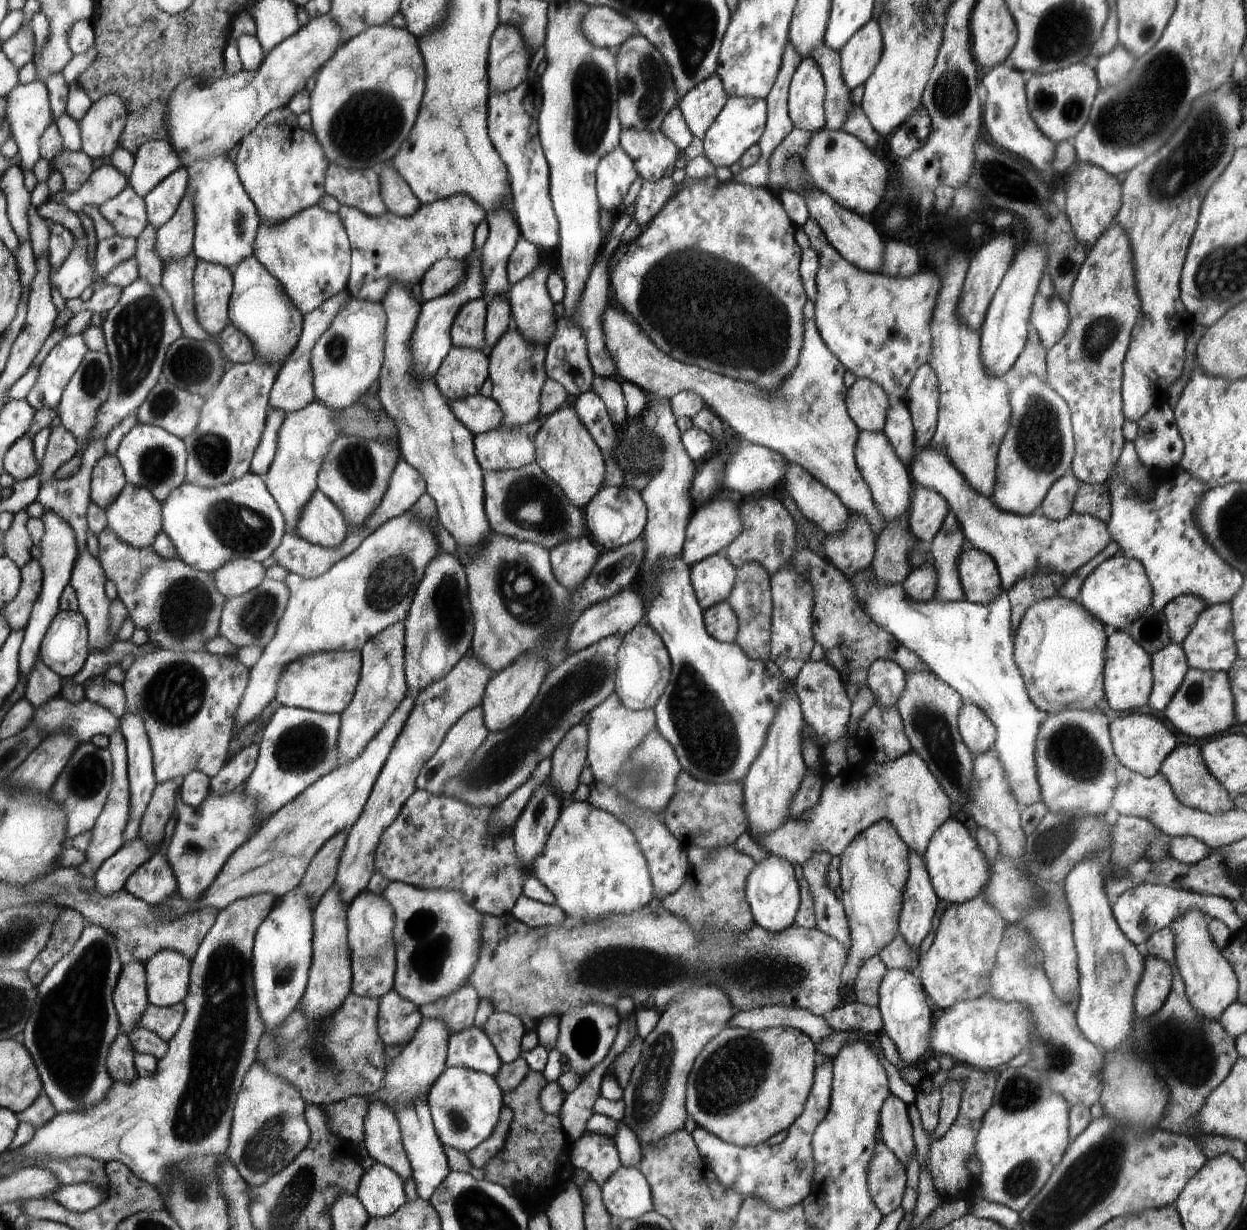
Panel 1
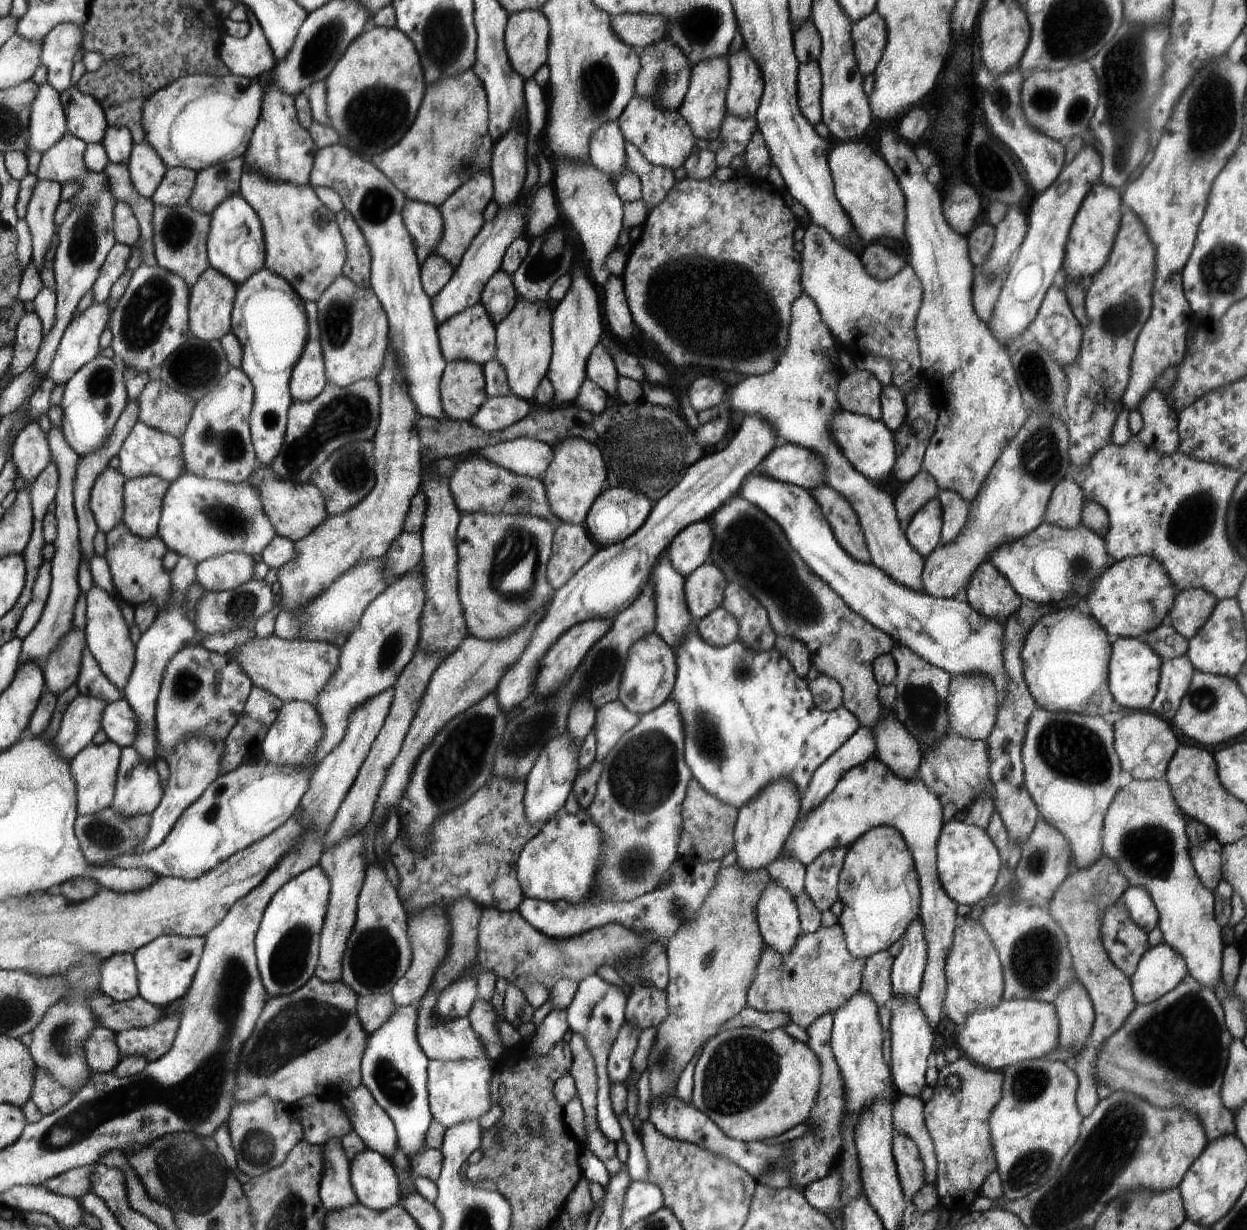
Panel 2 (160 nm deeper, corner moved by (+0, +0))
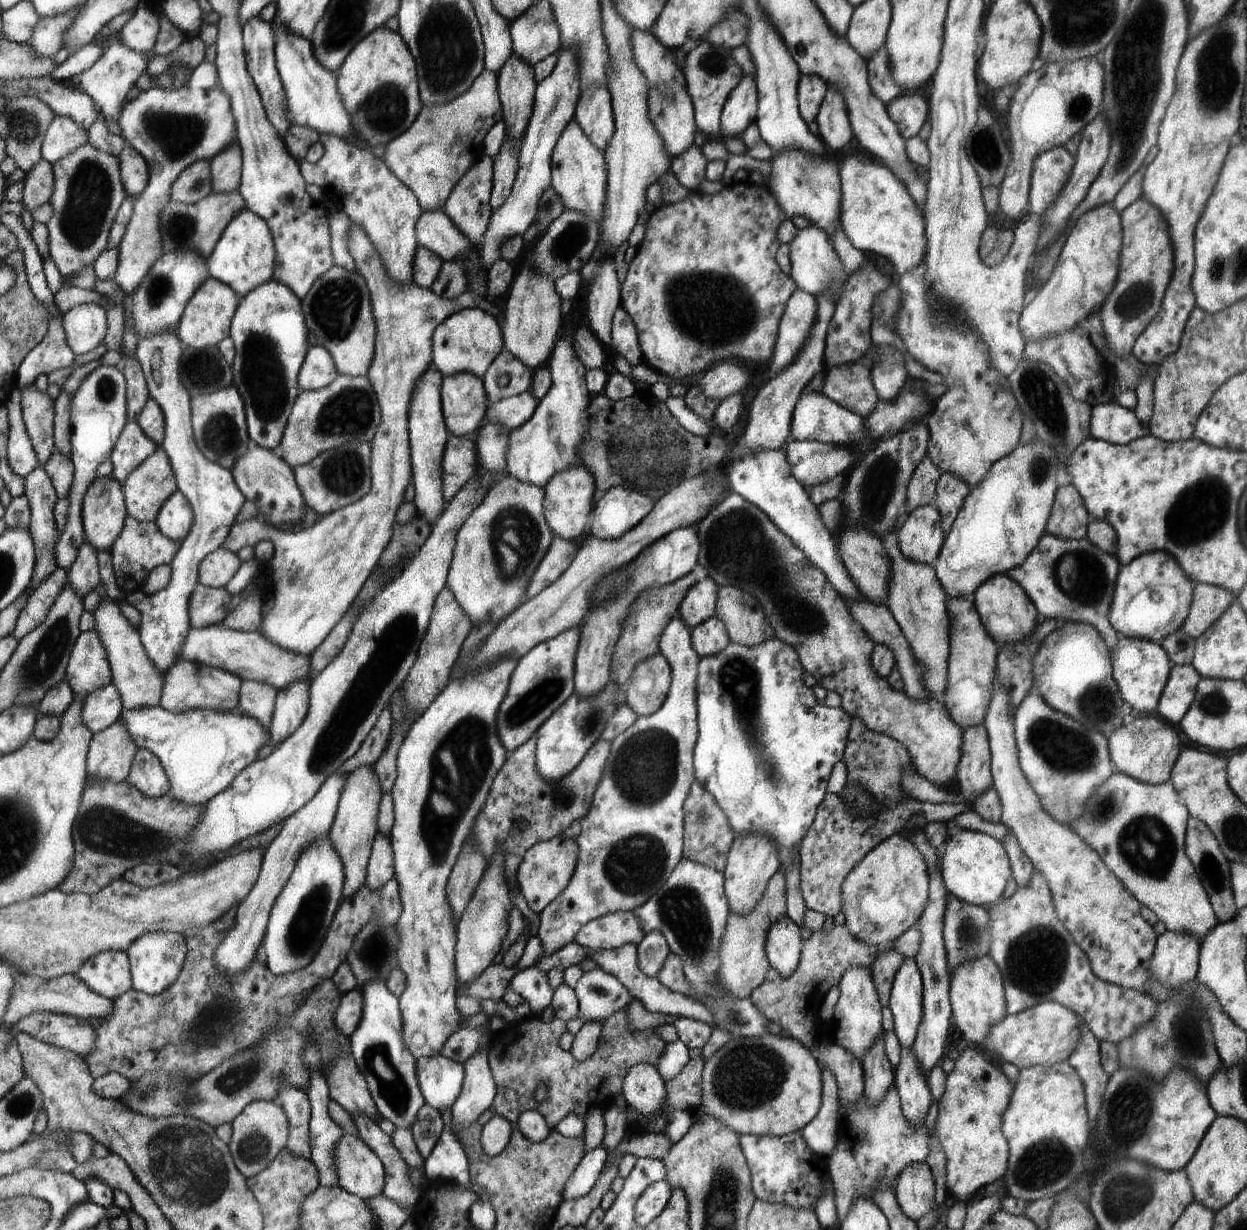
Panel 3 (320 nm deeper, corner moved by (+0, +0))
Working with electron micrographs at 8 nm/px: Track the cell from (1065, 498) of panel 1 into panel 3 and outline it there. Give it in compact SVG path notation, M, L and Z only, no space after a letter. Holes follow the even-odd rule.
M1072 484L1055 492L1055 501L1045 532L1063 539L1083 539L1091 520L1079 490Z

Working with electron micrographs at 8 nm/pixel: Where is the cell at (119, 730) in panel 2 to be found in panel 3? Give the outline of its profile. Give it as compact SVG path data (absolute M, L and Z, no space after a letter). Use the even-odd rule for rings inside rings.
M160 706L144 707L137 711L124 711L120 719L127 724L138 749L146 749L158 756L169 777L173 797L191 805L204 805L220 795L249 764L256 762L260 748L271 744L270 728L267 729L256 717L242 713L239 706L233 711L197 708L181 713L170 712Z

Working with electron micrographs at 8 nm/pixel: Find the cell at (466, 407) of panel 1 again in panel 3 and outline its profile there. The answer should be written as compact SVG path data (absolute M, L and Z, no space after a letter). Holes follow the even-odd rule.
M530 390L491 403L488 419L497 420L509 431L521 427L536 414L538 400Z

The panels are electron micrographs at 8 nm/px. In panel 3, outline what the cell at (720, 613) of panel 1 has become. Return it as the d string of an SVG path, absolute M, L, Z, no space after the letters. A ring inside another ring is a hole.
M716 614L690 631L693 647L700 658L717 655L730 644L728 629Z

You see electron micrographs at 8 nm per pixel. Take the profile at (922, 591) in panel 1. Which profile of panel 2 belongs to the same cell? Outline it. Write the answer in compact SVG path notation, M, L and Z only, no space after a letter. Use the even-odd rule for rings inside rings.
M1029 412L1026 422L1016 432L1016 436L1002 448L996 464L992 466L986 483L980 488L978 496L970 505L968 520L962 528L962 534L954 538L950 544L939 544L939 546L924 559L922 570L922 593L942 599L957 599L963 597L966 586L972 580L974 570L989 560L988 556L1000 548L1002 544L1008 544L1012 540L1030 534L1036 530L1043 521L1048 501L1052 491L1064 477L1069 475L1071 460L1069 457L1069 434L1065 423L1054 415L1047 413Z

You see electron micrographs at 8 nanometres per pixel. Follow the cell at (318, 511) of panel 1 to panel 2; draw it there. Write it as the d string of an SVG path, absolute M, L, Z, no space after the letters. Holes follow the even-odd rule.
M256 467L253 474L252 482L258 488L258 494L262 496L262 504L265 505L266 514L273 521L274 528L277 529L277 535L297 543L312 536L329 518L325 497L316 485L290 484L288 480L282 480L276 472L272 472L269 467L266 469Z

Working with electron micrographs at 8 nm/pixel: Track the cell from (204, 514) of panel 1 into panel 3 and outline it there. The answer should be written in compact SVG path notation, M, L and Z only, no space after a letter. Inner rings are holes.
M177 490L170 495L154 521L170 540L182 542L193 526L193 518L189 500L186 500L183 492Z

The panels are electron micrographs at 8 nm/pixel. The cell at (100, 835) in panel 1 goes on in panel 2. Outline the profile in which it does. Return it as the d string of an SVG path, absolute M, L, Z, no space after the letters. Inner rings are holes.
M132 747L122 748L116 786L112 807L130 818L155 812L164 799L154 762L146 762Z

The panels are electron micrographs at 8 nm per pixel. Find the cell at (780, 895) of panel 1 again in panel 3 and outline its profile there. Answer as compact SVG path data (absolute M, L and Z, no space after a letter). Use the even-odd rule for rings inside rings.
M785 915L770 928L766 949L769 966L783 977L791 977L801 964L801 952L804 950L801 927Z

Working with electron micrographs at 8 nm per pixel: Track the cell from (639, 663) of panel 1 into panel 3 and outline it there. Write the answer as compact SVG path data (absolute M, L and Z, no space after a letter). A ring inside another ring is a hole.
M660 652L638 663L630 681L623 688L625 702L637 716L653 715L664 706L672 686L672 666Z

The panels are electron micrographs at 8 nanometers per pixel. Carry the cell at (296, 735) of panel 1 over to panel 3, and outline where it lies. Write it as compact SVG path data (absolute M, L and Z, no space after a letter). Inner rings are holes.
M298 679L286 689L277 691L276 710L270 723L271 744L276 746L290 738L305 720L309 710L310 680Z

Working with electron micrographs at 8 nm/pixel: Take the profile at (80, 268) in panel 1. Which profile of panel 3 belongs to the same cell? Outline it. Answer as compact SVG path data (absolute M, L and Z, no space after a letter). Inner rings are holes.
M93 145L78 147L52 166L53 189L49 201L53 213L45 225L49 230L49 257L65 279L86 265L92 268L97 256L106 250L114 219L128 196L121 179L120 160Z

